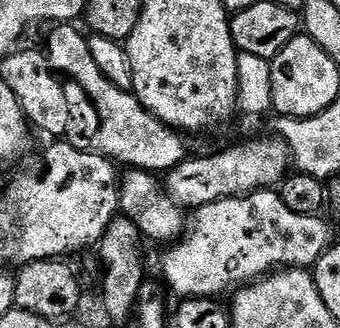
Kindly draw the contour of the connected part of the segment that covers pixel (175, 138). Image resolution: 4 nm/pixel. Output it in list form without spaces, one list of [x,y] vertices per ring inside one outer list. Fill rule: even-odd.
[[[103,73],[81,75],[81,79],[71,79],[72,86],[85,99],[93,99],[93,106],[101,111],[101,127],[97,127],[97,147],[105,143],[105,156],[129,169],[164,173],[179,165],[187,157],[182,132],[174,131],[165,123],[160,123],[137,96],[111,85]]]

